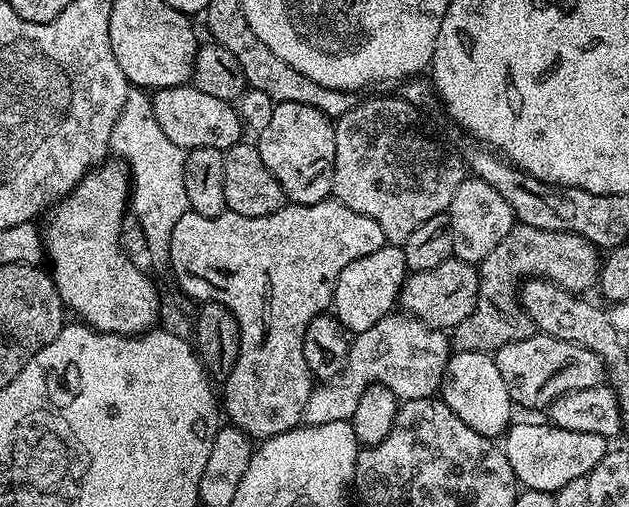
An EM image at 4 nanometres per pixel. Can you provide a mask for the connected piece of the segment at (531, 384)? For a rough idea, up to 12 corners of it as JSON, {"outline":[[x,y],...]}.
{"outline":[[542,333],[493,358],[516,408],[600,386],[597,353]]}

